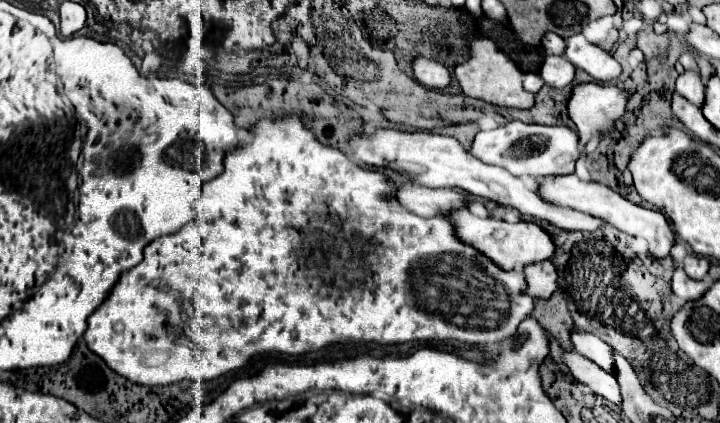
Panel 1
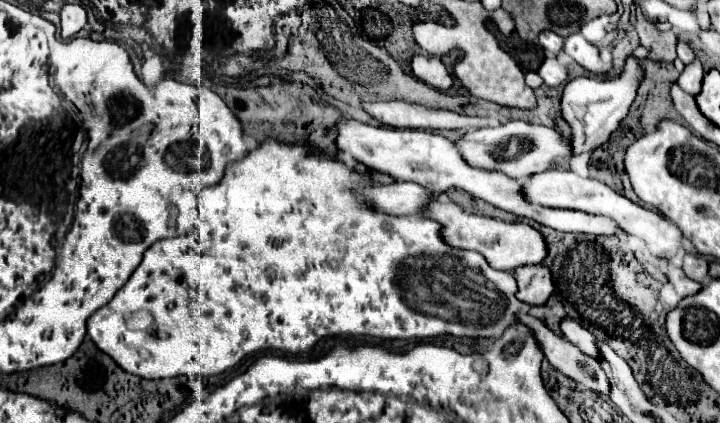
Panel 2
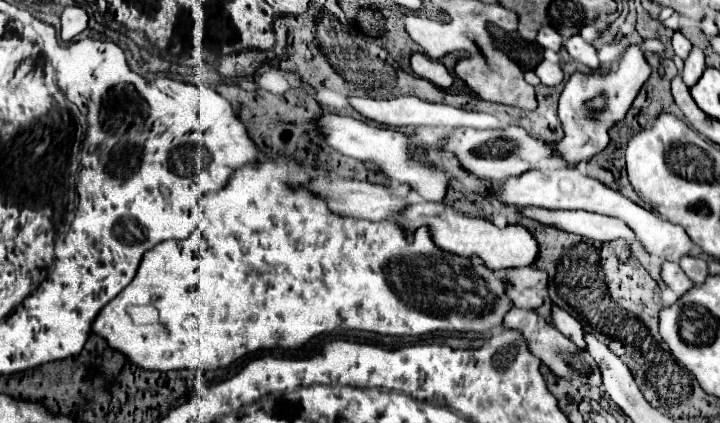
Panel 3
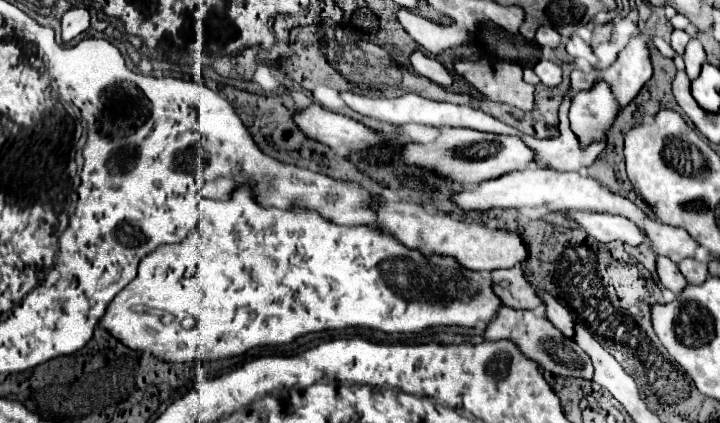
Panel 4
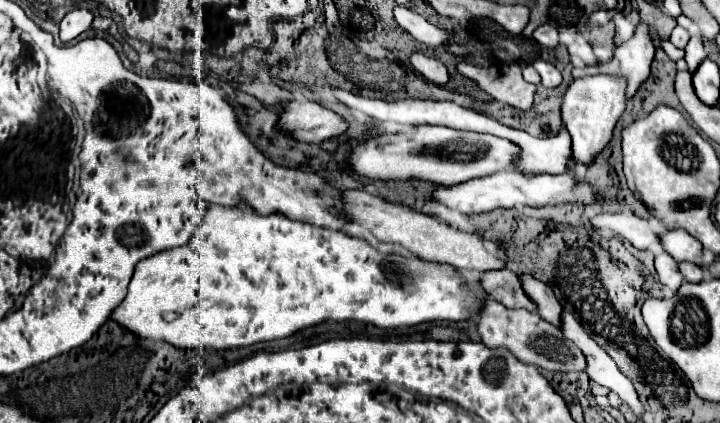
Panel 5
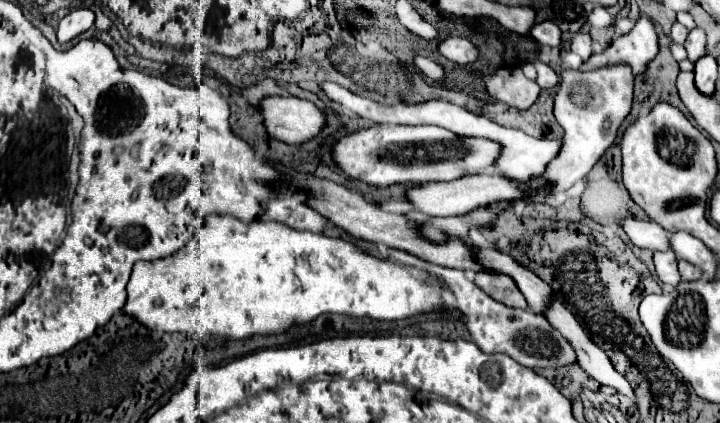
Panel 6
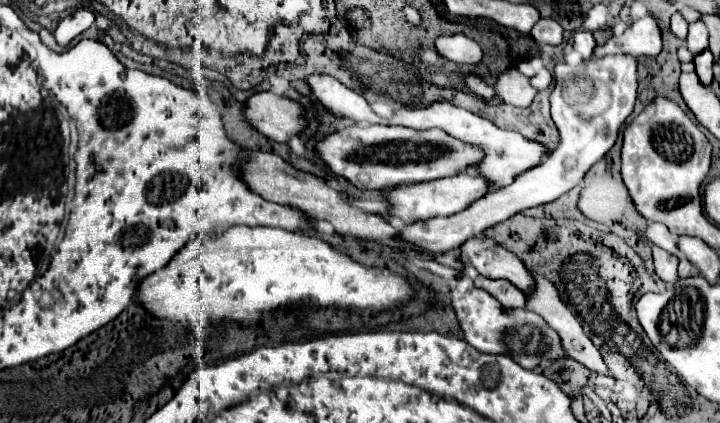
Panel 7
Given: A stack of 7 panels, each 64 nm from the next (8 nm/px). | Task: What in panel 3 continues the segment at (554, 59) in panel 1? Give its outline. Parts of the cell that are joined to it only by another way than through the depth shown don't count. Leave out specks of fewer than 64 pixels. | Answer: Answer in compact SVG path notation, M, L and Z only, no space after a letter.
M542 60L534 68L534 72L540 78L540 82L546 84L546 86L558 86L564 80L564 72L562 72L560 64L558 62L552 62L552 60Z

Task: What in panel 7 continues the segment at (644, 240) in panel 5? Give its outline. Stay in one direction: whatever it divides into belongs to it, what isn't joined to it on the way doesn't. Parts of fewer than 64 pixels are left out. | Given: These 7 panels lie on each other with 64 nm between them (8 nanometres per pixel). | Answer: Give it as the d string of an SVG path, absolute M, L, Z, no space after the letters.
M650 224L648 230L646 230L646 238L648 238L650 244L656 244L656 246L664 248L670 254L678 256L678 252L680 252L678 244L676 244L678 236L674 236L664 224Z

